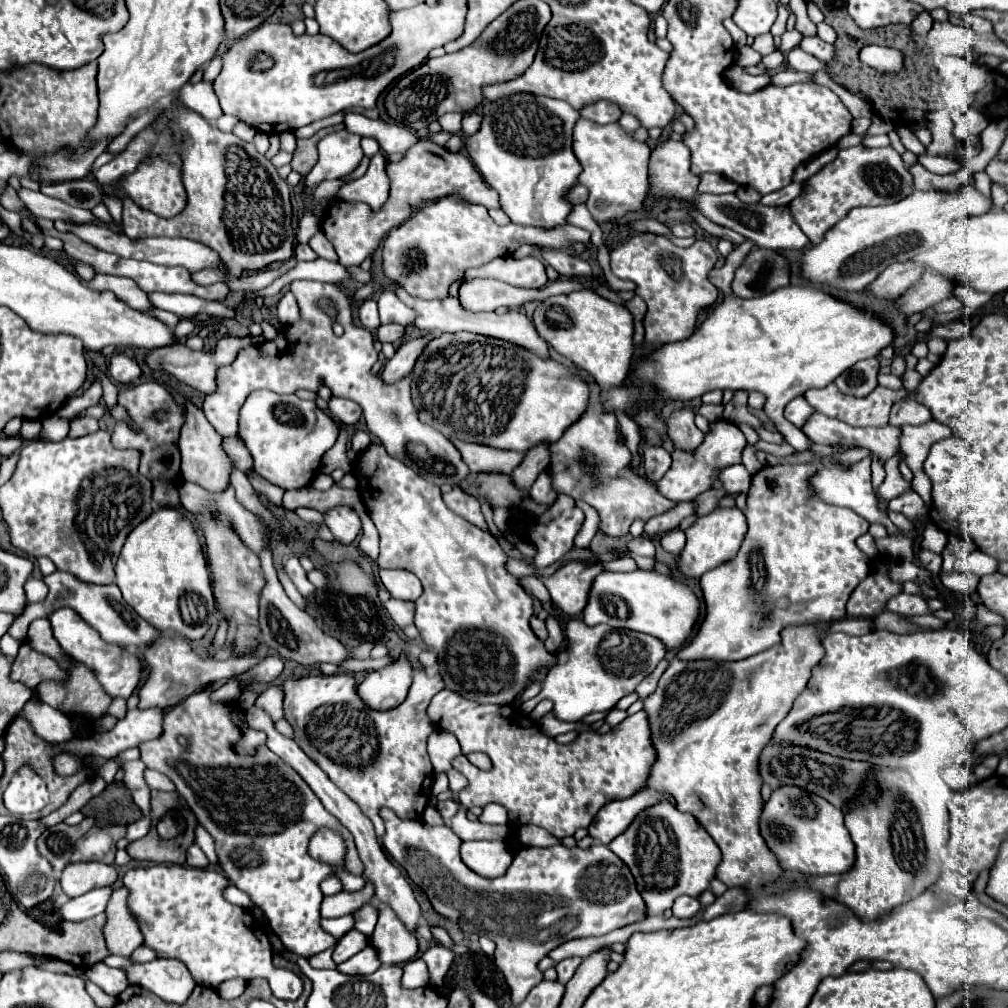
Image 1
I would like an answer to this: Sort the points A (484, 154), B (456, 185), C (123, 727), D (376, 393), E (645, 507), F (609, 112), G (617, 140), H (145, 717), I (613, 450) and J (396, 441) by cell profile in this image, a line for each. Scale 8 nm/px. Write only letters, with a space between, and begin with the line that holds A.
A
B
C H
D J
E I
F
G

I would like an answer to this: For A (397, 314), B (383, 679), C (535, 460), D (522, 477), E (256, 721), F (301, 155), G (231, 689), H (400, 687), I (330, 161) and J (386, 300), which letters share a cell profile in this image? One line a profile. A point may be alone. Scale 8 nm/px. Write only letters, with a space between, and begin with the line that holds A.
A J
B H
C D
E
F
G
I

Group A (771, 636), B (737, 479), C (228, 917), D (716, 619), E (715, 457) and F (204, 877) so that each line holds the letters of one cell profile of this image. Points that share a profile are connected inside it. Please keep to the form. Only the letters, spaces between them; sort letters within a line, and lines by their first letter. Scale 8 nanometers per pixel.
A D
B
C F
E

